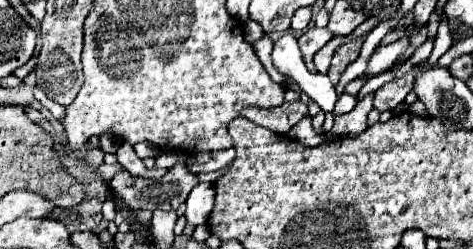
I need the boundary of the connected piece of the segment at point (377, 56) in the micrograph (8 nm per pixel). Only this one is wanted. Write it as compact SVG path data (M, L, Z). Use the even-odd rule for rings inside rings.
M404 31L404 37L402 39L398 39L398 41L394 41L394 43L390 43L390 45L384 45L384 47L378 47L374 53L372 53L372 57L370 57L370 61L368 61L368 71L366 71L366 75L364 75L364 81L368 81L368 79L372 79L372 77L376 77L376 75L380 75L380 73L384 73L384 71L388 71L392 65L394 65L394 61L406 51L406 49L410 49L410 31Z

